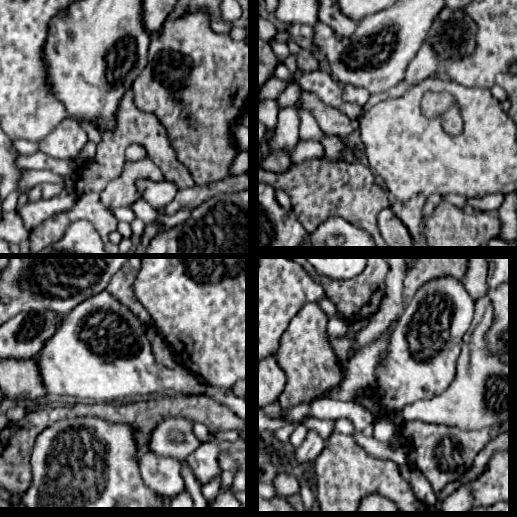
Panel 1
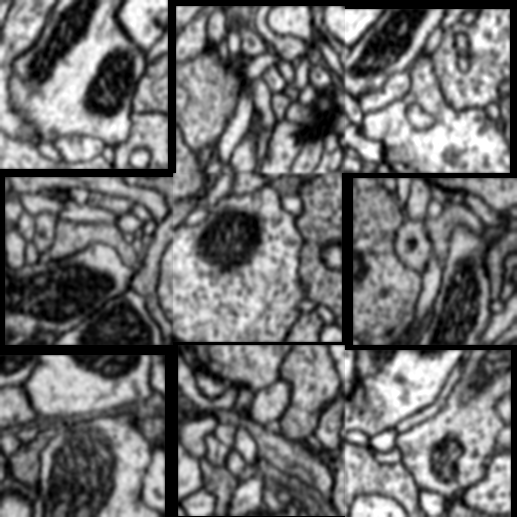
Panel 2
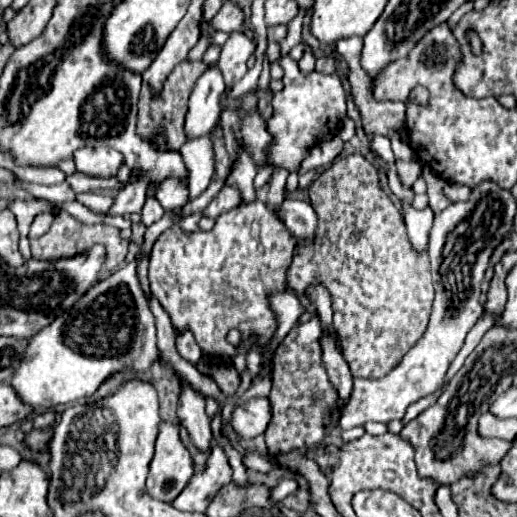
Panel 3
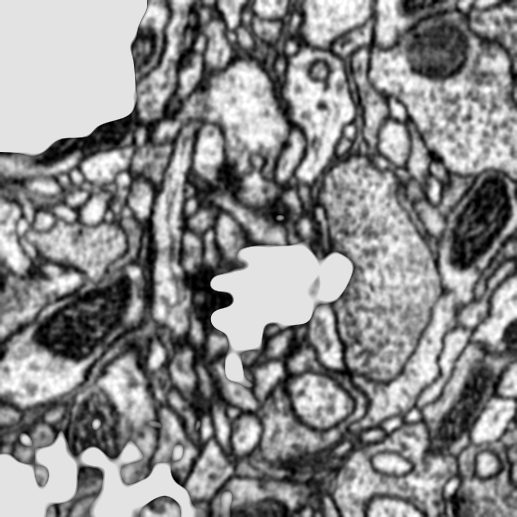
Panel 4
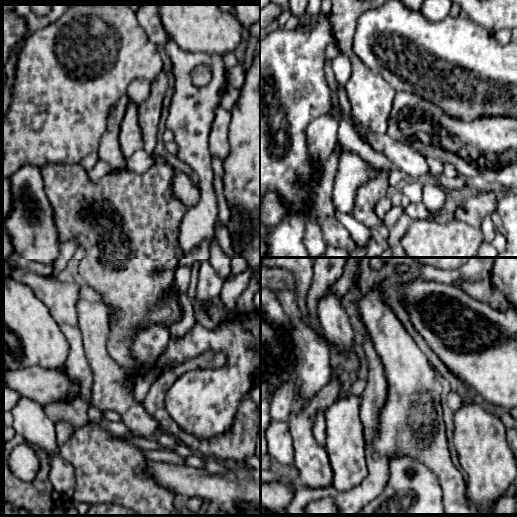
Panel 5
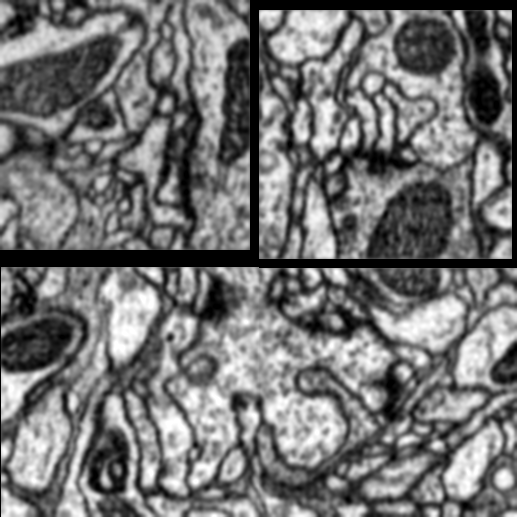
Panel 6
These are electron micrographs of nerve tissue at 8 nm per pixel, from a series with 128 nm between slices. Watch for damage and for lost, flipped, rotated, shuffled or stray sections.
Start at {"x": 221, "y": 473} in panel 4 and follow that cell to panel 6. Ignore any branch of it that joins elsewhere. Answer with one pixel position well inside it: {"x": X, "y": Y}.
{"x": 237, "y": 179}

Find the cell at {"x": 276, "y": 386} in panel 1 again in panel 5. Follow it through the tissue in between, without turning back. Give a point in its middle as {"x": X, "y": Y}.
{"x": 279, "y": 443}

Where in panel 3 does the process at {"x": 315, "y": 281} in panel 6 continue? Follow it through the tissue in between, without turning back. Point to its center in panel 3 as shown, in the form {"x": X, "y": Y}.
{"x": 338, "y": 370}

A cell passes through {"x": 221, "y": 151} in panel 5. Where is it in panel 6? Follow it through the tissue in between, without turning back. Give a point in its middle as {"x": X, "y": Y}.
{"x": 302, "y": 124}

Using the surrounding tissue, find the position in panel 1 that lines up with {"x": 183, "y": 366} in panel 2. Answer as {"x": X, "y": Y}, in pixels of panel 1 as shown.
{"x": 164, "y": 357}

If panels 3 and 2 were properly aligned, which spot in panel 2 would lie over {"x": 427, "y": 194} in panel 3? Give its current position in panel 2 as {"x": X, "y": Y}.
{"x": 435, "y": 199}

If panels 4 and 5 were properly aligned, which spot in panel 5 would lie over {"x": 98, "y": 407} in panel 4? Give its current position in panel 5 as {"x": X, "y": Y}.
{"x": 421, "y": 403}

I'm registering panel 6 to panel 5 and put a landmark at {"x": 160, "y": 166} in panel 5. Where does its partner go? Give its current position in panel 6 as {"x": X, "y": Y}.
{"x": 354, "y": 171}

